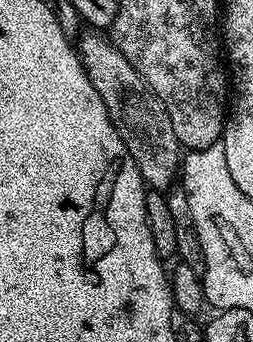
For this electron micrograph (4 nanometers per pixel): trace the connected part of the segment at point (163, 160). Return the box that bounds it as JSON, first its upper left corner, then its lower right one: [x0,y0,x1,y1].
[76,34,180,192]

